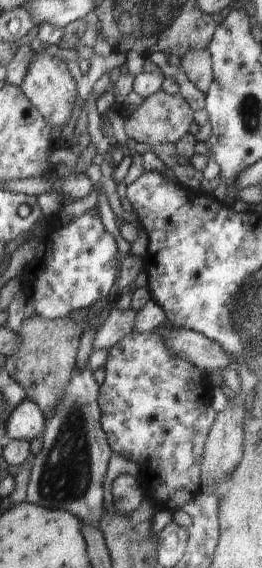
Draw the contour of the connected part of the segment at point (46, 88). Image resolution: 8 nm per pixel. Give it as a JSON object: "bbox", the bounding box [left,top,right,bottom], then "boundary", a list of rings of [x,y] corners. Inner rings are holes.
{"bbox":[20,52,78,127],"boundary":[[[34,52],[34,60],[24,77],[20,87],[25,97],[42,114],[43,119],[52,127],[65,127],[69,122],[74,108],[75,101],[78,98],[78,85],[67,68],[66,60],[59,57],[50,57],[49,55]]]}

